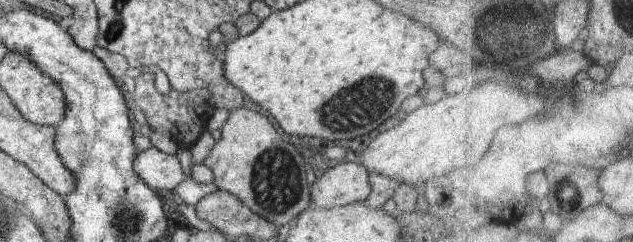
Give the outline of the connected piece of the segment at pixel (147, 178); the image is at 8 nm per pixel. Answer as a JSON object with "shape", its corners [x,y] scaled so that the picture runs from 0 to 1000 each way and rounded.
{"shape":[[[245,607],[218,632],[210,686],[220,736],[250,798],[276,785],[292,736],[280,636],[261,636]]]}

